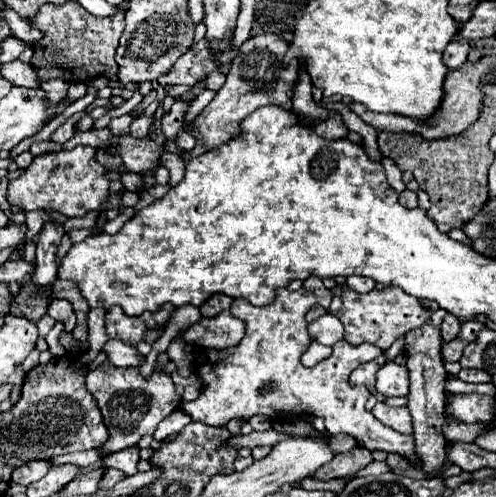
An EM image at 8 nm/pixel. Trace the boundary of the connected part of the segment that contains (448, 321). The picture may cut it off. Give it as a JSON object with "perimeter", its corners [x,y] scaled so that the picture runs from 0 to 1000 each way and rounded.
{"perimeter":[[[899,632],[899,636],[895,636],[895,644],[891,644],[891,652],[887,652],[891,684],[895,684],[895,688],[907,688],[923,668],[927,668],[927,644],[919,644],[915,636]]]}

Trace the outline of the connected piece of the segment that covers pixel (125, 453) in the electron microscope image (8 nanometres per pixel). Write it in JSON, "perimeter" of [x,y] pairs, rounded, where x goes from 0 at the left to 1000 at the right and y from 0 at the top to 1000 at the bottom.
{"perimeter":[[[270,897],[270,901],[250,901],[250,905],[242,905],[242,909],[230,909],[230,913],[222,913],[222,918],[214,918],[214,926],[206,926],[206,934],[214,938],[214,942],[238,942],[238,946],[246,946],[254,958],[266,958],[266,954],[274,954],[278,946],[274,946],[274,934],[278,934],[278,901]]]}

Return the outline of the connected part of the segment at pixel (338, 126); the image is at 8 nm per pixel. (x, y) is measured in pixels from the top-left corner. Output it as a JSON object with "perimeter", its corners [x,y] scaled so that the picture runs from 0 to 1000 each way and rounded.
{"perimeter":[[[661,233],[657,245],[633,249],[629,258],[641,274],[649,274],[657,282],[685,282],[685,278],[698,278],[698,270],[702,270],[702,258],[690,245],[690,233]]]}

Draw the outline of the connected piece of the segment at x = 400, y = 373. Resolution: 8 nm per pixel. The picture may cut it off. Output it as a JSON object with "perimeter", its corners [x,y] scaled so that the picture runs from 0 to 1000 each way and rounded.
{"perimeter":[[[782,728],[758,753],[758,785],[774,797],[823,797],[823,748],[810,732]]]}

